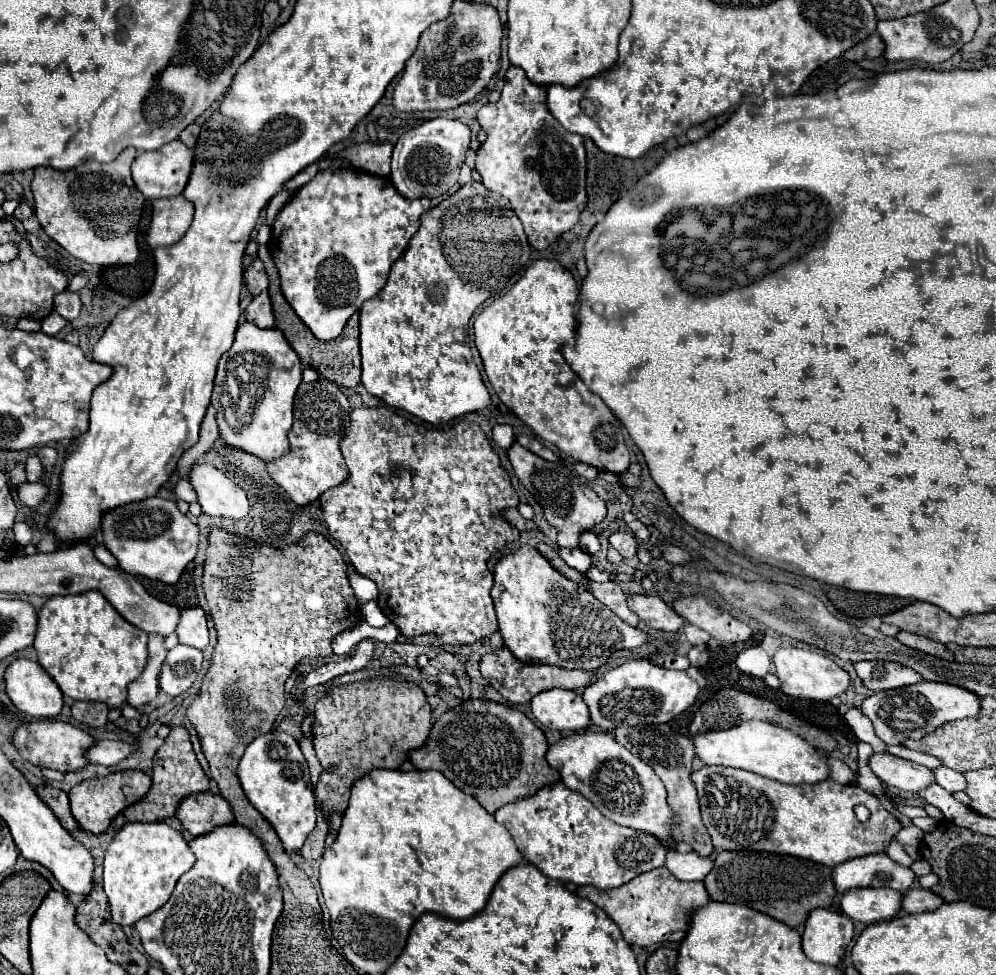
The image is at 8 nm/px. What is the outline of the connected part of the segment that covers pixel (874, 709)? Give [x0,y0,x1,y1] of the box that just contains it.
[861,681,979,745]

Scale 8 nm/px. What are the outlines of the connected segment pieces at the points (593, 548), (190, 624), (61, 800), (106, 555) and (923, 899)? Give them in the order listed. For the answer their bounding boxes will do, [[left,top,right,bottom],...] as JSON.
[[579,531,599,555],[177,607,209,649],[35,785,79,831],[93,545,117,567],[901,889,943,913]]

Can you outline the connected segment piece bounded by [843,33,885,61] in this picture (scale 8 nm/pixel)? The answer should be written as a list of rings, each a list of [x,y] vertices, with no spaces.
[[[875,33],[875,35],[871,35],[871,37],[867,37],[865,41],[857,43],[855,47],[851,47],[849,51],[845,51],[843,57],[849,59],[849,61],[859,61],[859,59],[877,59],[877,57],[883,55],[883,49],[885,49],[885,45],[883,45],[881,37]]]

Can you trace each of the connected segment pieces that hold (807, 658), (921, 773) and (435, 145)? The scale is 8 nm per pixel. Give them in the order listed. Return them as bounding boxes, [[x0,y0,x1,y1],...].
[[773,647,849,701],[869,753,935,793],[391,117,471,199]]

